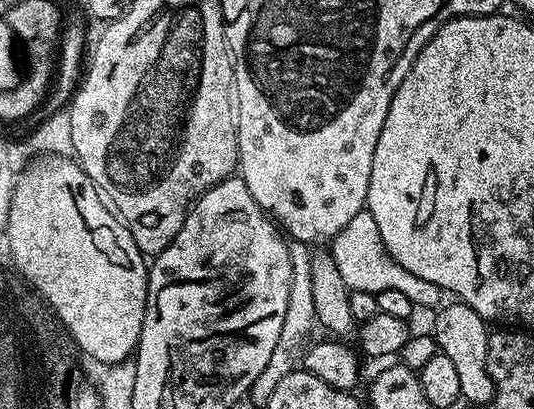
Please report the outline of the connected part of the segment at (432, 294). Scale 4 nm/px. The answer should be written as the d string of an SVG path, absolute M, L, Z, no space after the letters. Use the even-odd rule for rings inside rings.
M367 209L357 212L357 216L353 216L353 220L349 220L345 228L341 228L341 232L330 243L329 249L337 268L341 271L341 280L345 280L345 284L352 291L377 295L389 288L397 288L397 292L405 292L405 296L409 296L409 300L417 308L423 309L424 306L427 310L432 309L431 311L444 301L444 291L440 290L437 284L421 280L421 276L413 276L413 272L401 268L401 264L397 264L397 260L389 256L377 232L377 220L373 220Z

